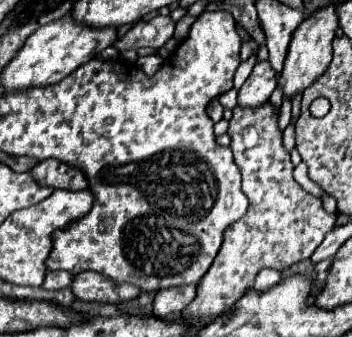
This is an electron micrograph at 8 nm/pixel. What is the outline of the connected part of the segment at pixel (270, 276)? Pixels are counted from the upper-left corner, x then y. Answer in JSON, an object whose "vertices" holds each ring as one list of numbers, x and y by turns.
{"vertices":[[262,269,262,271,256,275,254,289,262,293,264,289,274,287,278,281,280,281,280,271,276,271,276,269]]}

